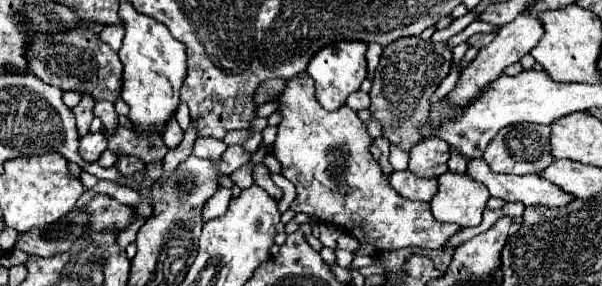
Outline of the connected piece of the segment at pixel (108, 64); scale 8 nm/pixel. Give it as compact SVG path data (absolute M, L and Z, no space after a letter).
M77 26L69 28L69 32L57 32L57 36L37 36L33 48L29 48L29 72L47 84L63 88L63 92L73 90L79 94L91 94L95 98L93 114L103 122L105 130L115 130L117 112L113 102L121 94L123 64L117 52L101 42L95 30L89 32L87 26Z

